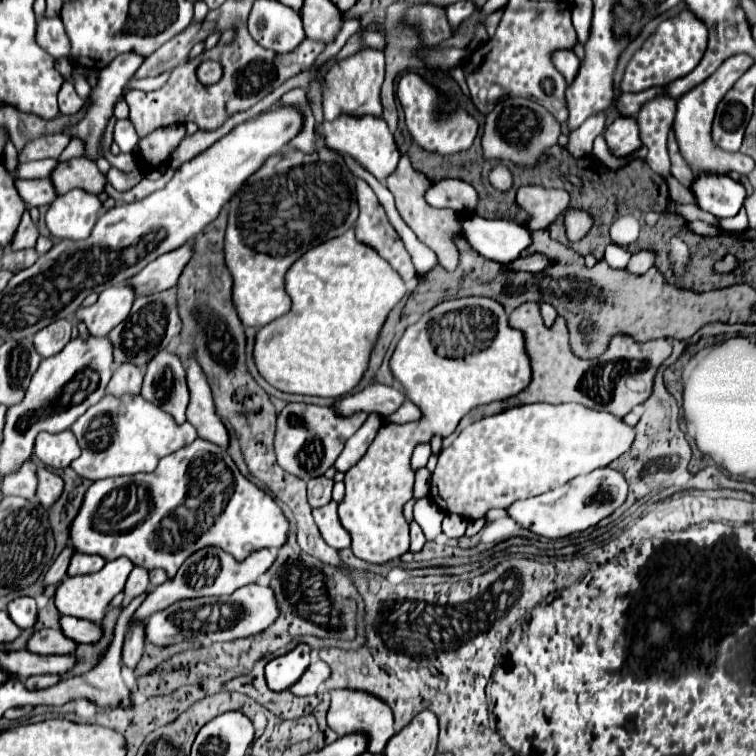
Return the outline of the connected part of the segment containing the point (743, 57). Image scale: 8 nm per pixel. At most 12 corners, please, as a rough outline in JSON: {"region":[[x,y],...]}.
{"region":[[737,54],[677,101],[675,137],[693,175],[751,173],[751,157],[719,149],[719,101],[754,64]]}

